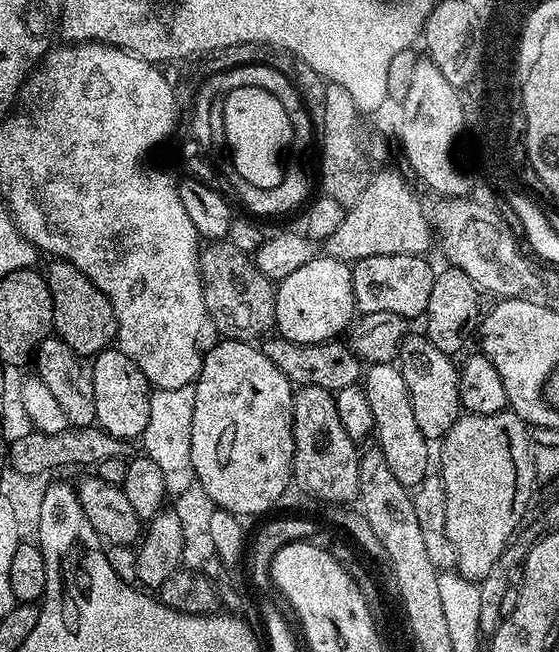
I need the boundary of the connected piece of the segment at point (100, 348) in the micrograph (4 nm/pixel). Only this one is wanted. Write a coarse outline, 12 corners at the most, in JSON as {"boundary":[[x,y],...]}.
{"boundary":[[69,260],[46,268],[52,327],[89,358],[116,339],[106,294]]}

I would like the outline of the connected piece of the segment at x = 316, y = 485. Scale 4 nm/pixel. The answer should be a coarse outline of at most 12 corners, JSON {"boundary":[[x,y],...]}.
{"boundary":[[297,387],[292,480],[328,504],[359,497],[357,441],[335,395]]}

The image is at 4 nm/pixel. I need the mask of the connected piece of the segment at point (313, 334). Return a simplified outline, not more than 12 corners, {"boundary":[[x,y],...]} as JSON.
{"boundary":[[327,254],[276,284],[275,331],[337,339],[357,315],[351,267]]}

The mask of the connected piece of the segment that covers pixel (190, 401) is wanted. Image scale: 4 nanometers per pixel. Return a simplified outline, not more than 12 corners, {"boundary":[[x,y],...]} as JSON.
{"boundary":[[195,385],[155,389],[141,436],[169,495],[195,483]]}

